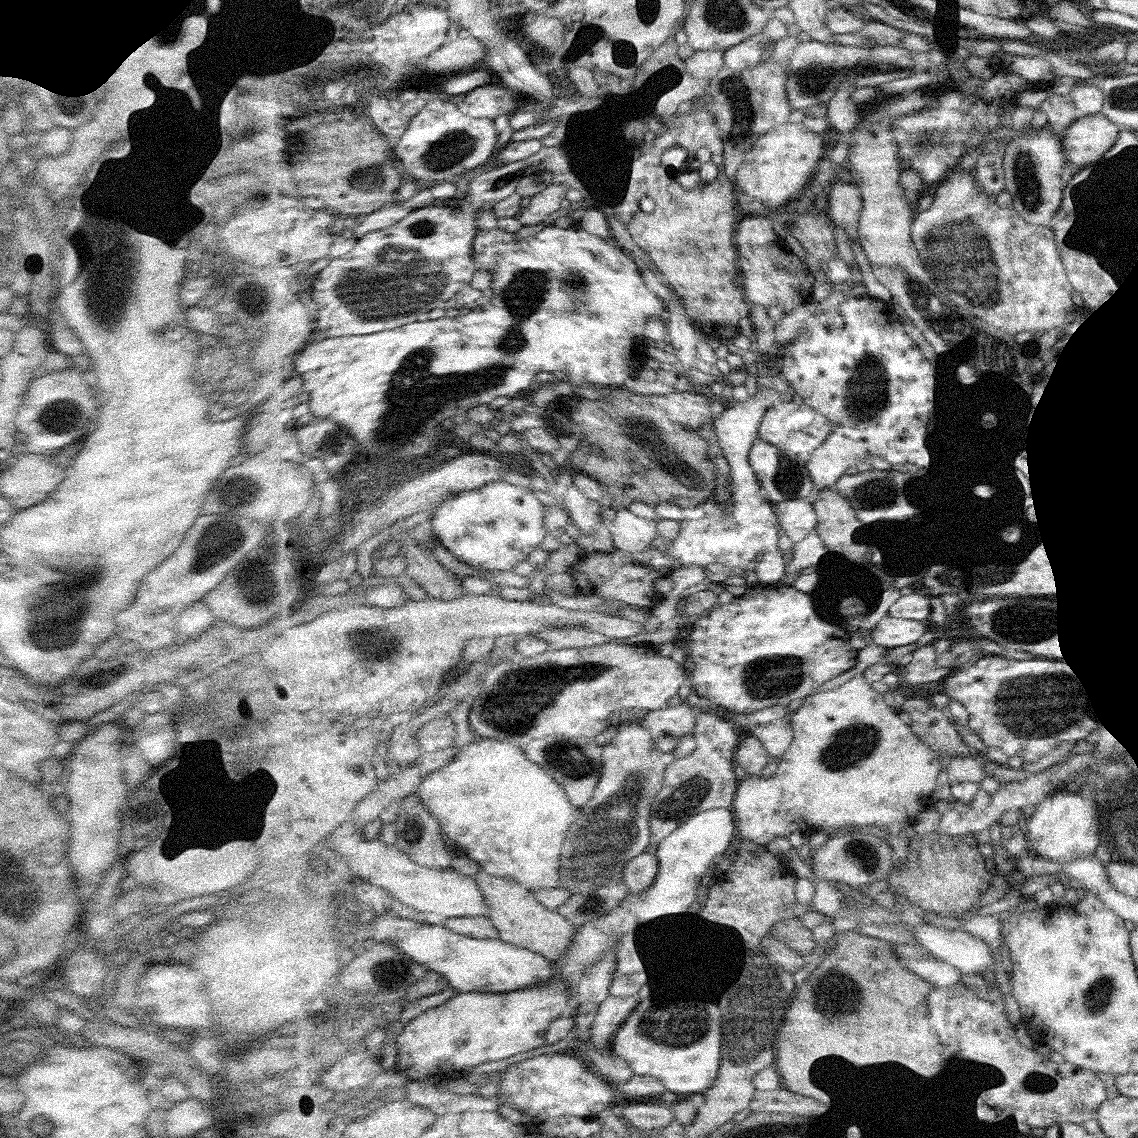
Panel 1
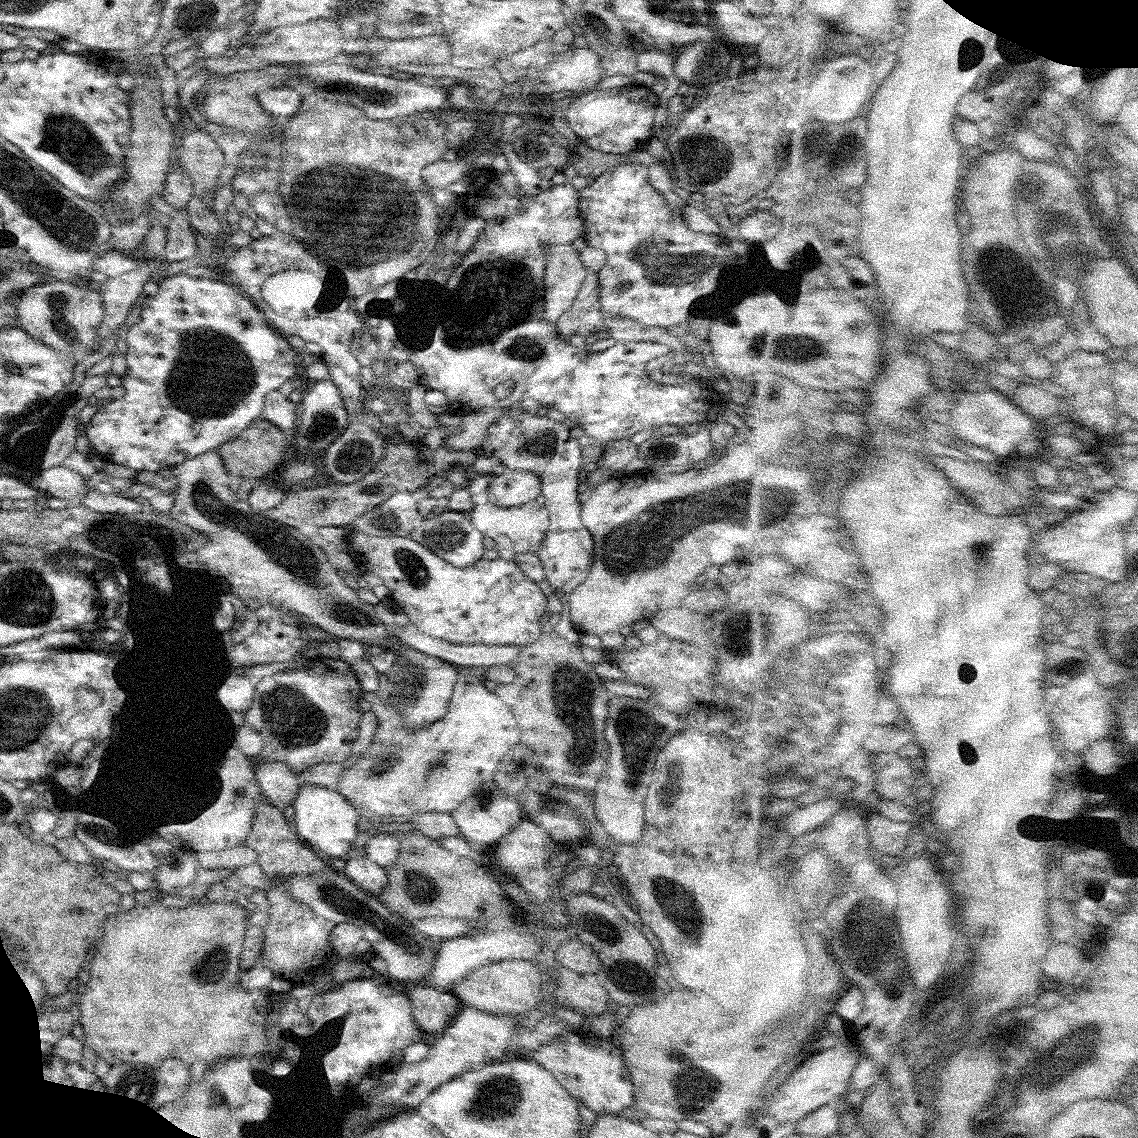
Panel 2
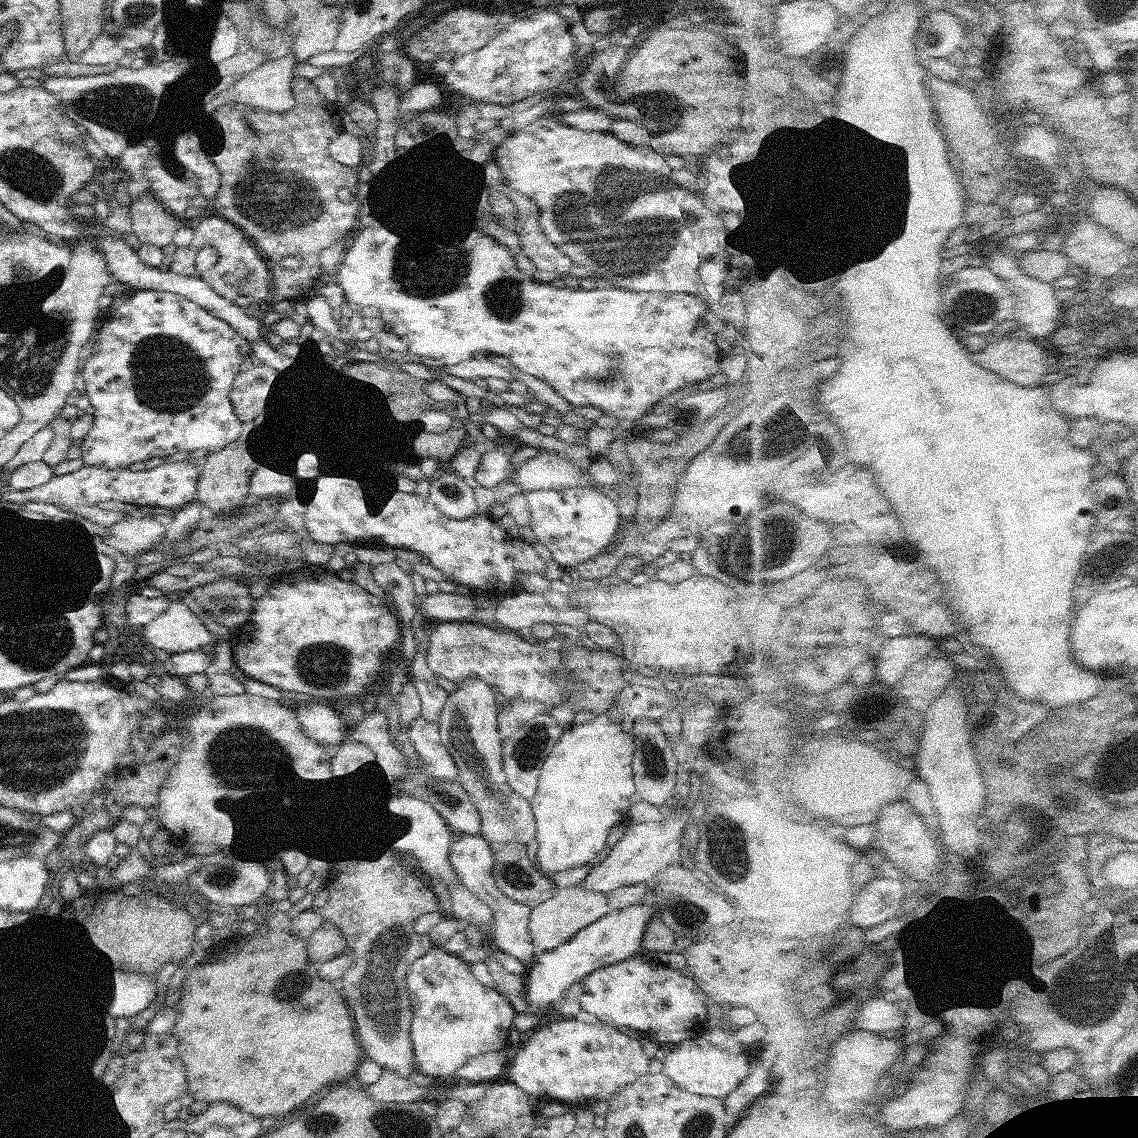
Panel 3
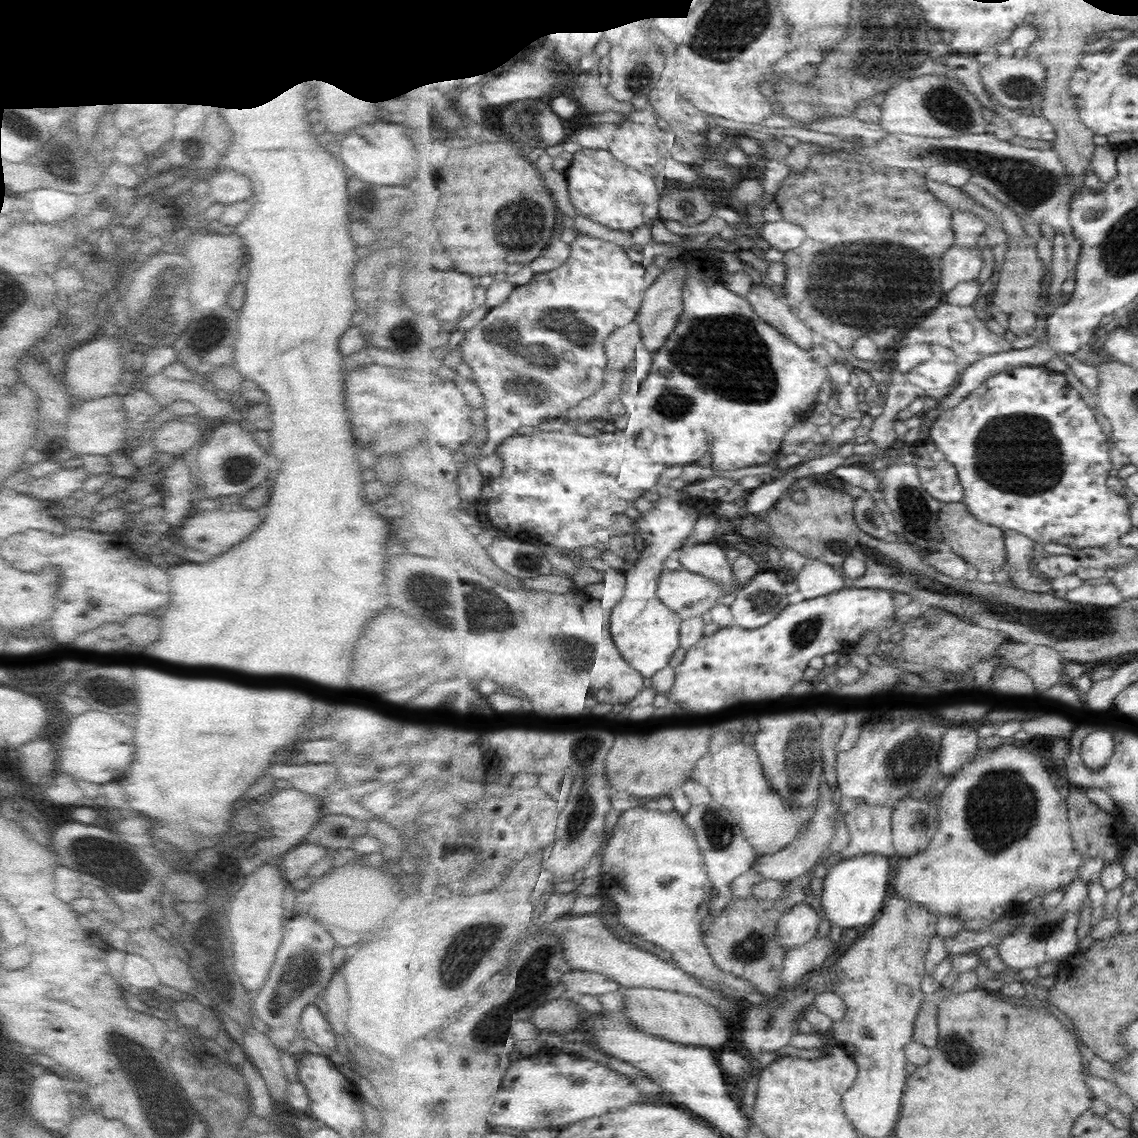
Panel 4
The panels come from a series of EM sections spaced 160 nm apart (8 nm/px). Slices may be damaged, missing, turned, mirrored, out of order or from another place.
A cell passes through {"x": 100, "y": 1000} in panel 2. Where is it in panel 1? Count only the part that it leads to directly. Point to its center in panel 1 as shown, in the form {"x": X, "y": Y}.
{"x": 863, "y": 1035}

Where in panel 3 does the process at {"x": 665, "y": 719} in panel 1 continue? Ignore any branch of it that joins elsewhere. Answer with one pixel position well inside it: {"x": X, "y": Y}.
{"x": 431, "y": 696}

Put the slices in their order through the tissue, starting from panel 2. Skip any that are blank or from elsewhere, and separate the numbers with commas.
2, 4, 3, 1

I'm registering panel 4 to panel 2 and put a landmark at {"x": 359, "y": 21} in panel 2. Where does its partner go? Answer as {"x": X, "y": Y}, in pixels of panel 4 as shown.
{"x": 866, "y": 86}

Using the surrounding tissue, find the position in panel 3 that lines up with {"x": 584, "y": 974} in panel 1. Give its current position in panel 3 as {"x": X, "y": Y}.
{"x": 540, "y": 952}

